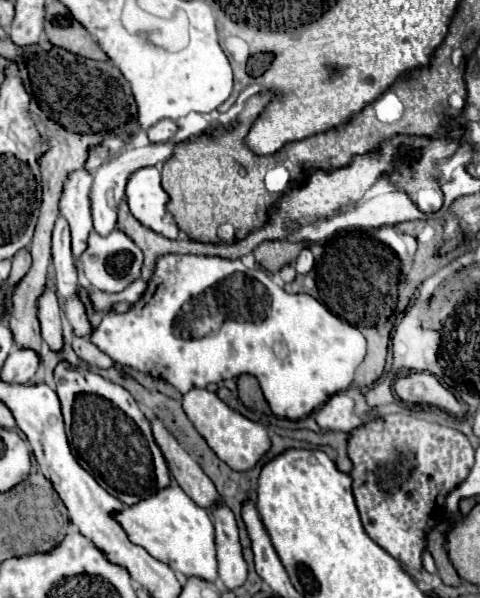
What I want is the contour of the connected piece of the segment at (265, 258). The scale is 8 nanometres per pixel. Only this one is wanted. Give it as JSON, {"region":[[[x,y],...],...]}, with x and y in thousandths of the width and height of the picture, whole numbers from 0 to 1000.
{"region":[[[554,401],[529,418],[533,438],[558,455],[579,455],[596,445],[596,405],[592,401]]]}

